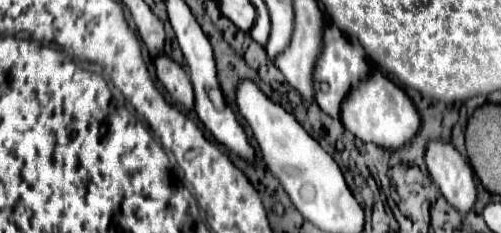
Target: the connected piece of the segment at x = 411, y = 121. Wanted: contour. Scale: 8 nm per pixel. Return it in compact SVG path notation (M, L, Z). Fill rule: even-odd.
M373 69L365 77L365 81L351 87L345 101L341 103L341 121L363 142L391 149L403 147L407 141L415 137L419 129L419 113L411 99L405 95L403 89L391 83L379 69Z

